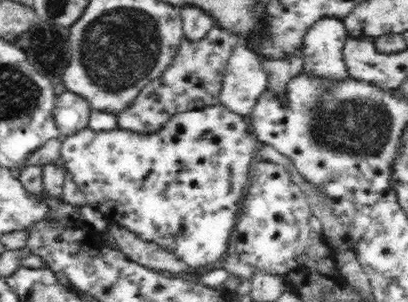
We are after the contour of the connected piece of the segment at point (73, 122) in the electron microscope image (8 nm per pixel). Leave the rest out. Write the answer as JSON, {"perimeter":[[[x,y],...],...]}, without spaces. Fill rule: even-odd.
{"perimeter":[[[64,91],[55,97],[52,114],[59,133],[67,137],[87,128],[91,111],[81,95]]]}

